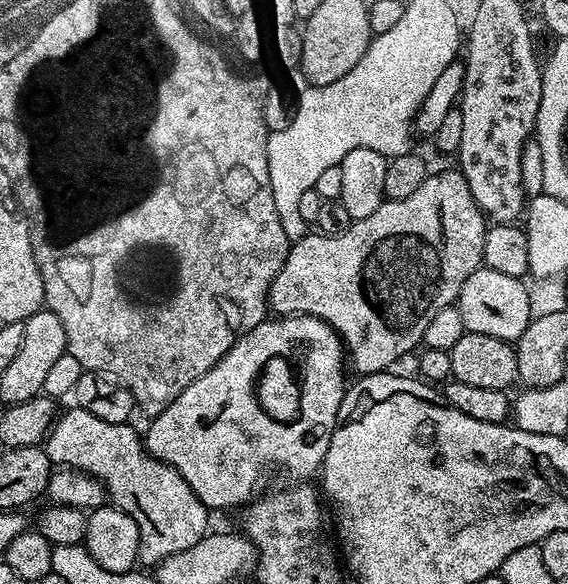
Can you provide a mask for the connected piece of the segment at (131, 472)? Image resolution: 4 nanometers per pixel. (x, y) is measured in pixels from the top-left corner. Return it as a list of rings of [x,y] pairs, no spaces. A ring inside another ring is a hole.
[[[77,408],[64,409],[57,415],[50,427],[44,441],[44,449],[51,463],[62,468],[78,470],[90,478],[96,479],[104,487],[109,501],[117,506],[119,510],[128,512],[132,520],[136,520],[136,528],[140,528],[140,552],[138,553],[139,563],[146,568],[157,567],[158,563],[164,561],[168,556],[176,552],[184,552],[184,548],[192,548],[208,533],[211,515],[206,506],[188,488],[188,480],[180,476],[176,468],[172,468],[161,458],[154,458],[147,451],[143,439],[133,430],[133,425],[121,422],[120,424],[108,424],[108,420],[100,420],[92,416],[92,412],[84,412]]]

